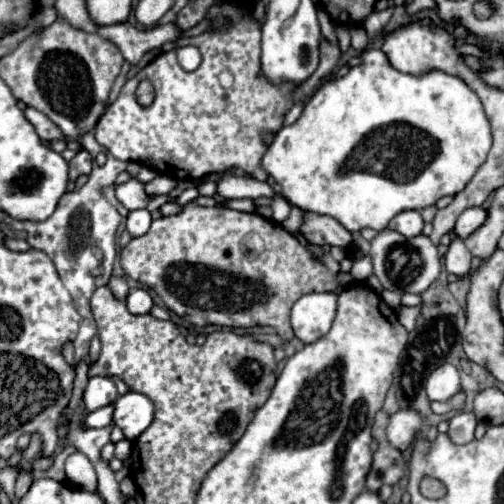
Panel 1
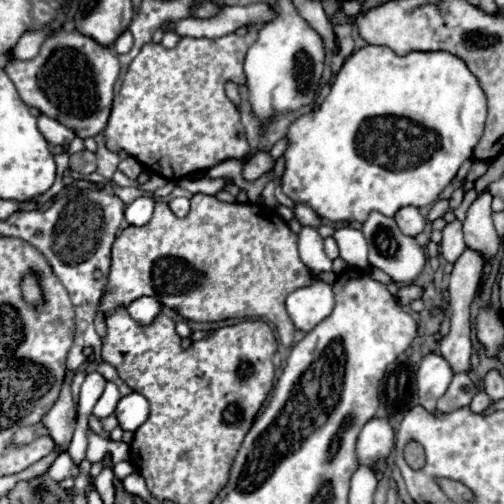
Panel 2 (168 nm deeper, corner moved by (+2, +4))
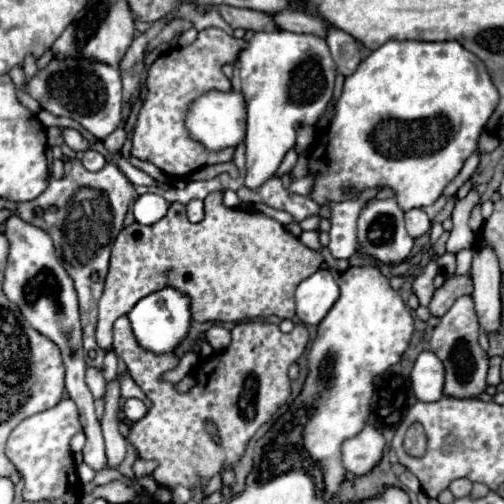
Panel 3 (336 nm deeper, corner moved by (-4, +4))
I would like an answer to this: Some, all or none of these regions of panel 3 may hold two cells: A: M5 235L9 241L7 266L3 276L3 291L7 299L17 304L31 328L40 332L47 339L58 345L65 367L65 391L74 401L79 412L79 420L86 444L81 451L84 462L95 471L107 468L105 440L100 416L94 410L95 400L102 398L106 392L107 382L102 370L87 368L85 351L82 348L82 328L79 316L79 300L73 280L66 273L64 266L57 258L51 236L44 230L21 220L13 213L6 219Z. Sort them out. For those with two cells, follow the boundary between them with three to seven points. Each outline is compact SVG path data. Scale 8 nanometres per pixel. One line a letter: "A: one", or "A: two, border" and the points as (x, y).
A: two, border (87, 368), (84, 373), (84, 381), (95, 399)

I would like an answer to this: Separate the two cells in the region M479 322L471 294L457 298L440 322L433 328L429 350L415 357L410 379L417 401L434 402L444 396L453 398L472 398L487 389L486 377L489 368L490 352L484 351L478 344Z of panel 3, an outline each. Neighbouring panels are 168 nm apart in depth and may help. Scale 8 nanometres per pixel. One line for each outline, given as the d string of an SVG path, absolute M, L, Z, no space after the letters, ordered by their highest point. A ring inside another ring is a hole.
M471 294L457 298L440 322L433 328L429 350L442 360L445 371L443 392L453 398L472 398L482 394L487 389L486 377L489 368L490 352L484 351L478 344L479 322Z
M431 350L422 351L415 357L410 379L417 401L430 403L445 396L445 371L442 360L439 360Z

